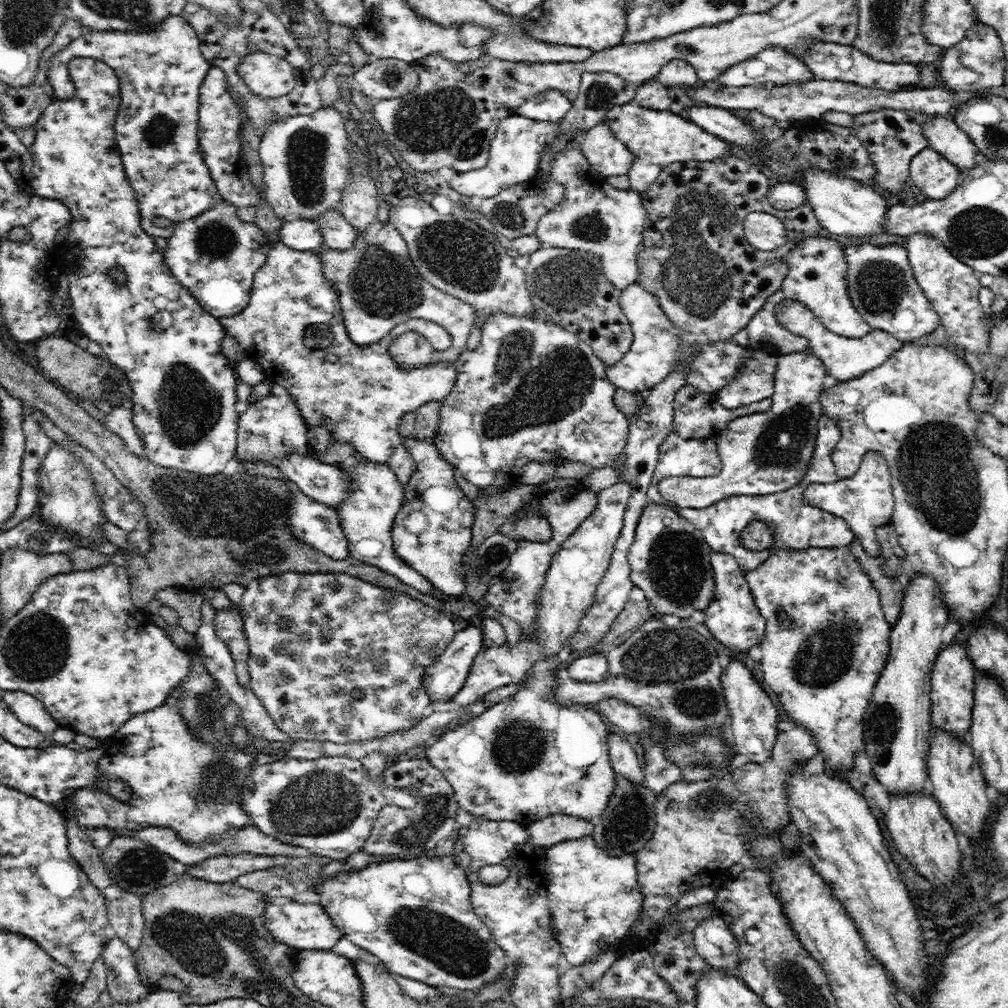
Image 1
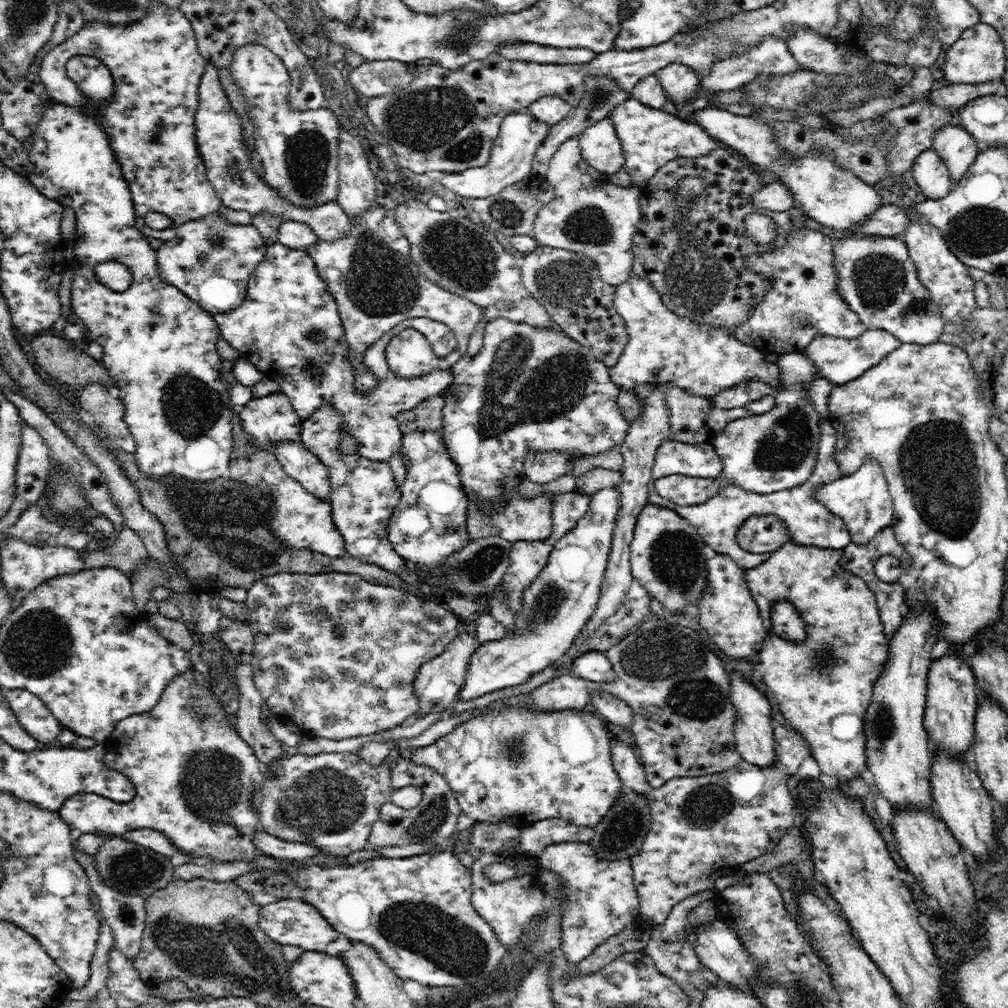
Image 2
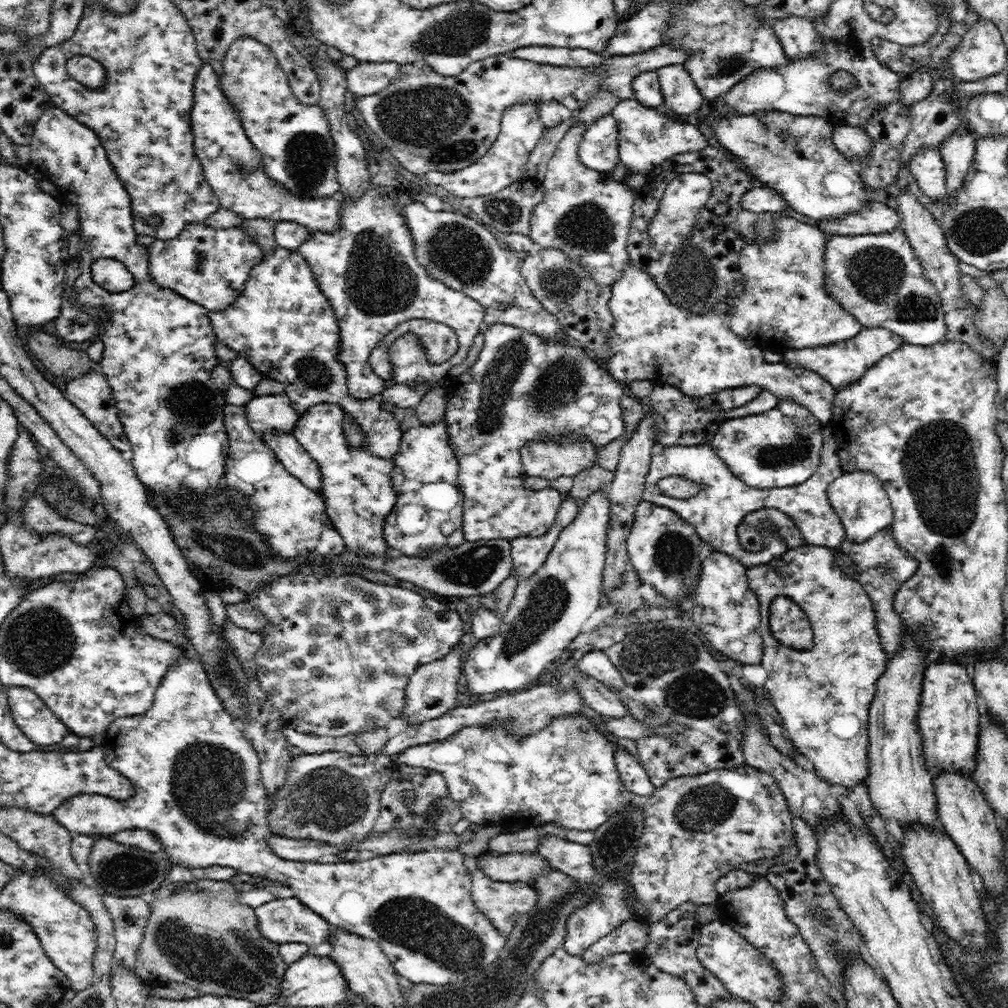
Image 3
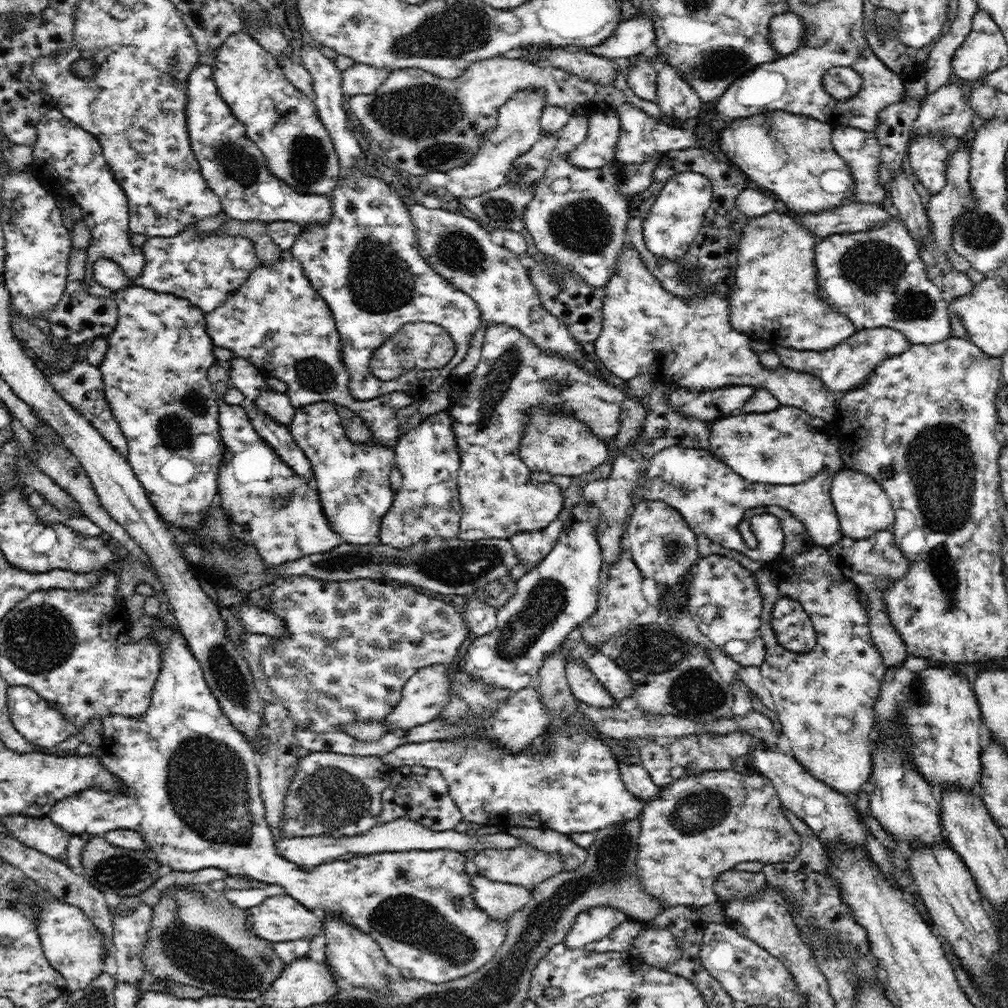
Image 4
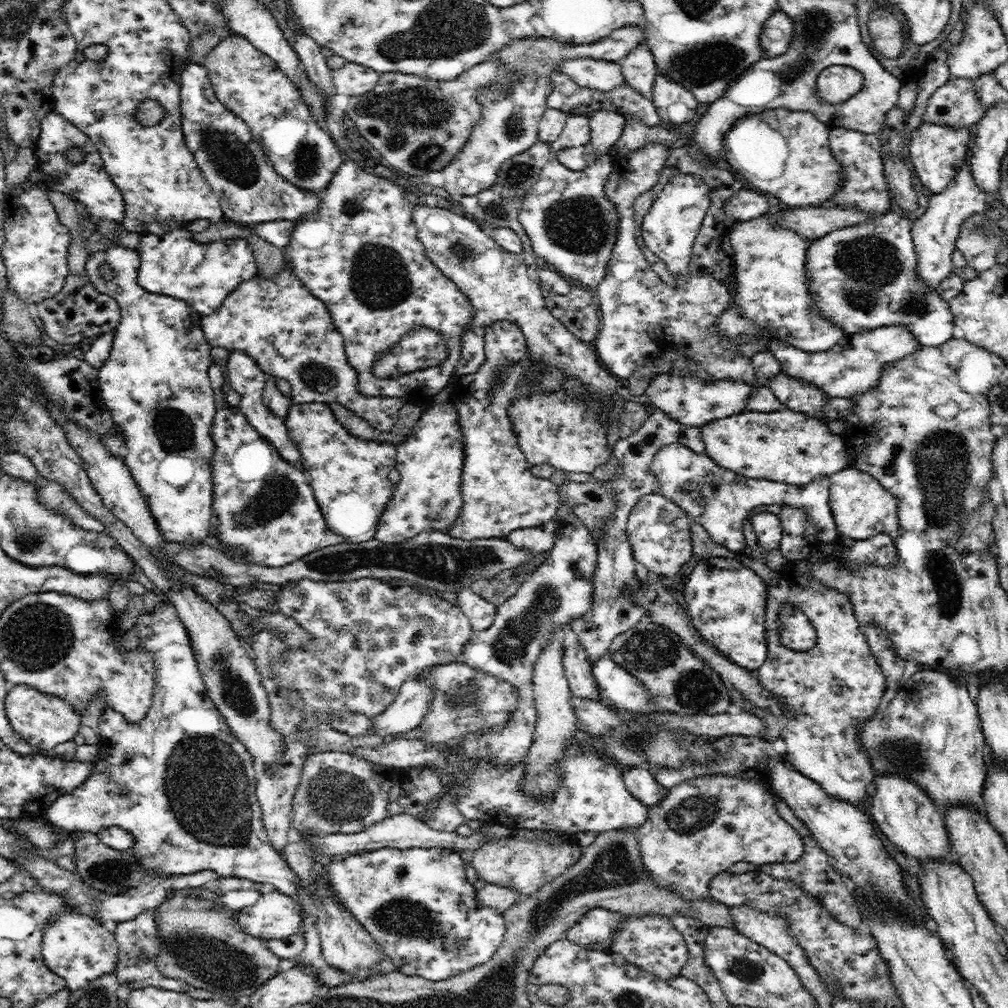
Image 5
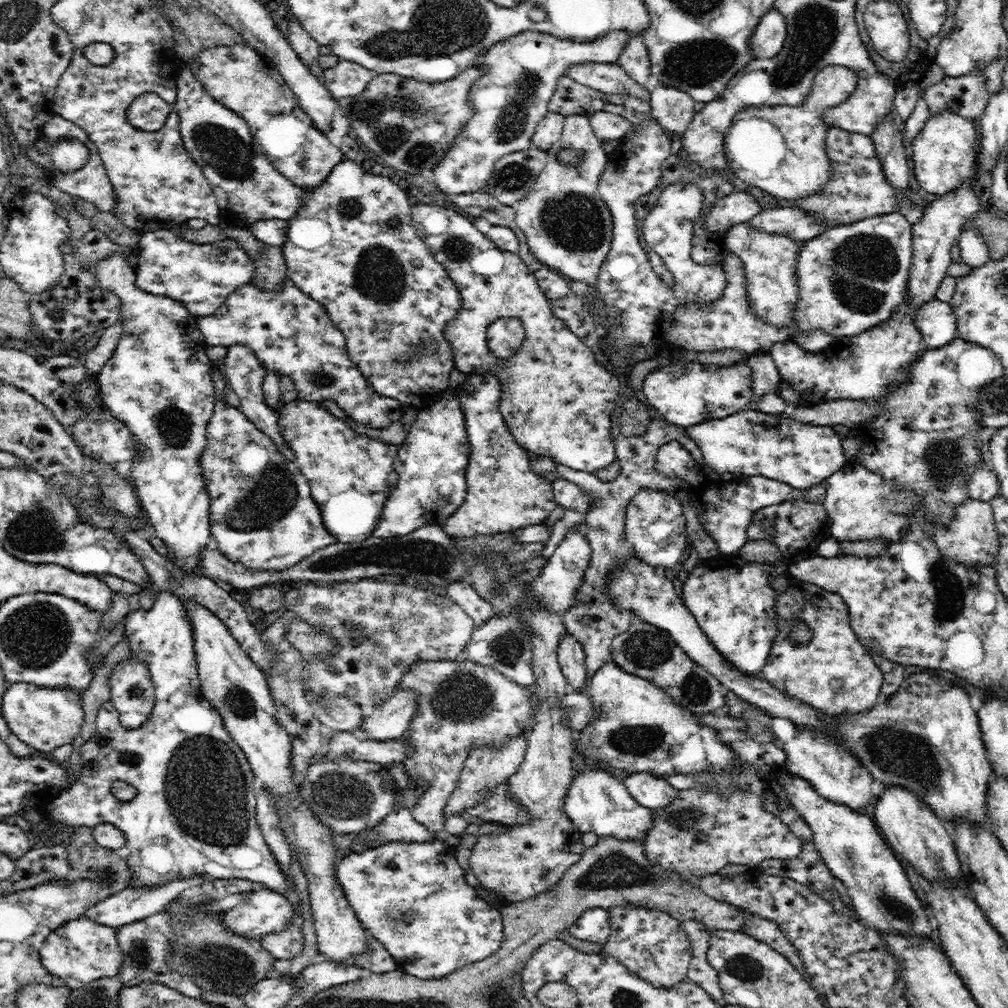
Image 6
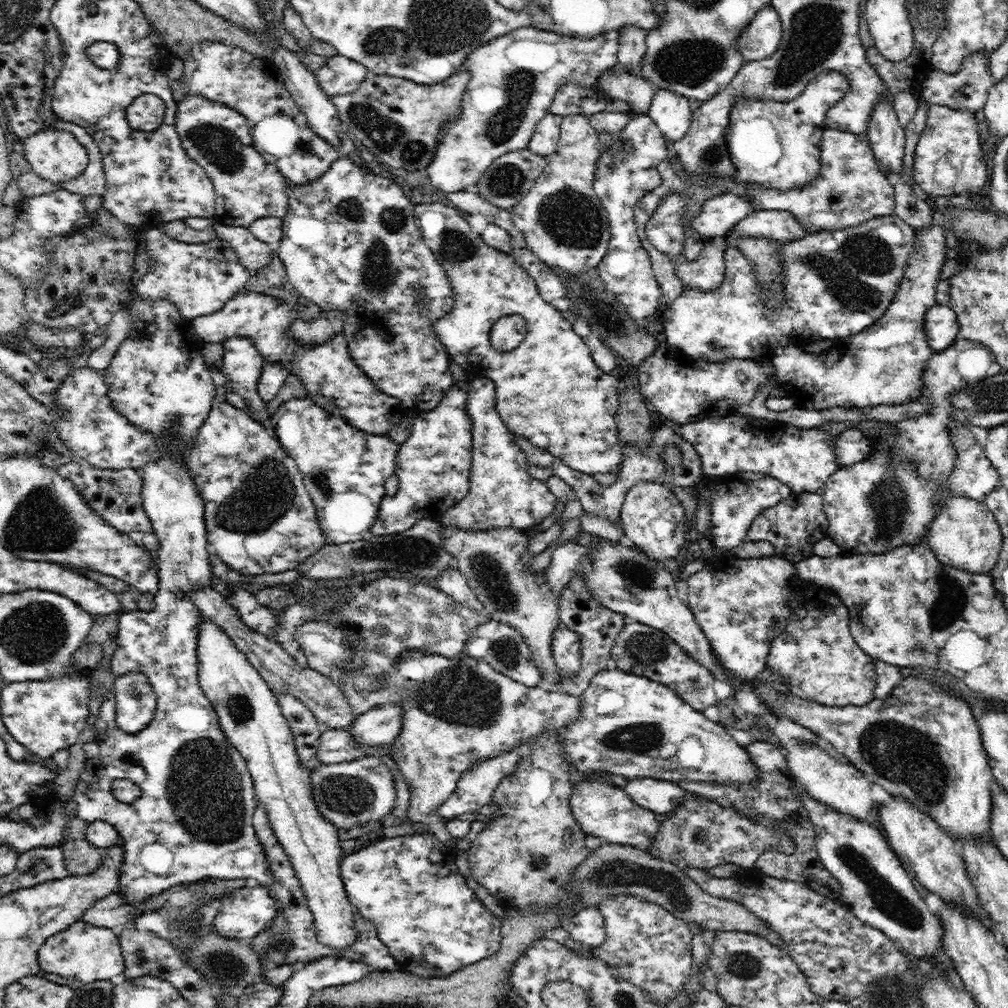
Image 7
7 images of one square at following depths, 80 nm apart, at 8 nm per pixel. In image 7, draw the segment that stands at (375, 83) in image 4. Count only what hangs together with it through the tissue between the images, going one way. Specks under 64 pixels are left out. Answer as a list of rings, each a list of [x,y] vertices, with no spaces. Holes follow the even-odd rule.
[[[332,56],[320,70],[314,71],[318,85],[330,96],[352,94],[365,80],[367,69],[359,62],[345,56]]]

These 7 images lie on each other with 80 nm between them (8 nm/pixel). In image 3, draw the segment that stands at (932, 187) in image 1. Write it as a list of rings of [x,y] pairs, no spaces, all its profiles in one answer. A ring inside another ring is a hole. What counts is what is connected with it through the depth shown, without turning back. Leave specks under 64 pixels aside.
[[[924,146],[910,158],[909,169],[922,192],[934,199],[946,194],[947,174],[938,146]]]

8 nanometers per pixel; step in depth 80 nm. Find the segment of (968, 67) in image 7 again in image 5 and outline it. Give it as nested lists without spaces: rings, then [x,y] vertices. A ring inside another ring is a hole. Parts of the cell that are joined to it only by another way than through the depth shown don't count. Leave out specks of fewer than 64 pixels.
[[[951,78],[930,96],[923,122],[969,129],[984,113],[985,108],[977,99],[972,80]]]

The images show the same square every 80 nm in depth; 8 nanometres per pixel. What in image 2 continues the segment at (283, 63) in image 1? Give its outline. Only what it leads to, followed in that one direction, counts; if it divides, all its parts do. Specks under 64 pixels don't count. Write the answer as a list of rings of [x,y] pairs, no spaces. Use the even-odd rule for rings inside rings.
[[[244,44],[240,48],[236,48],[234,52],[234,58],[232,58],[232,65],[230,68],[231,76],[234,83],[243,91],[245,94],[245,100],[249,106],[249,120],[252,122],[253,126],[253,138],[255,138],[255,148],[260,155],[261,163],[263,169],[265,170],[262,174],[263,179],[275,190],[279,192],[282,198],[285,198],[290,204],[294,206],[299,206],[300,208],[312,208],[312,206],[322,206],[326,202],[335,202],[337,200],[337,194],[340,184],[340,175],[338,175],[338,136],[340,136],[340,128],[343,126],[344,122],[339,118],[334,111],[328,108],[328,106],[323,106],[318,108],[318,110],[294,110],[287,101],[289,95],[289,89],[291,86],[291,78],[288,74],[288,69],[282,63],[281,58],[275,55],[269,48],[266,48],[262,44]]]

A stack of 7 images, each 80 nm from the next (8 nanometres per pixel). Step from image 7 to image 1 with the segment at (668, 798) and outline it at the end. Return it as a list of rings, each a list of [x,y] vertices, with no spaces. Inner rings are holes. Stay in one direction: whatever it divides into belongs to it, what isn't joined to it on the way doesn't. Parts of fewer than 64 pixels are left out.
[[[610,733],[608,745],[614,773],[626,777],[634,785],[644,782],[643,768],[632,746],[615,733]]]

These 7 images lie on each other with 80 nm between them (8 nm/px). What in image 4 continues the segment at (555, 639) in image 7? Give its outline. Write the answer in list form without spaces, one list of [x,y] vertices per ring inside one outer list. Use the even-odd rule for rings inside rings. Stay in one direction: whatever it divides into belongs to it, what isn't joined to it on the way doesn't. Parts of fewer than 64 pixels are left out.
[[[582,658],[565,660],[565,674],[572,694],[578,701],[596,708],[614,708],[619,702],[604,689],[598,677]]]

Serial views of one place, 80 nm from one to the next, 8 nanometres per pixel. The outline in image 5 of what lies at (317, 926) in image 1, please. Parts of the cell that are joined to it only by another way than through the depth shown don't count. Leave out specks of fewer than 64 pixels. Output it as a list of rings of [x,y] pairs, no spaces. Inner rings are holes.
[[[273,891],[258,896],[256,904],[246,906],[238,915],[238,927],[259,939],[286,939],[302,933],[304,913],[293,896]]]

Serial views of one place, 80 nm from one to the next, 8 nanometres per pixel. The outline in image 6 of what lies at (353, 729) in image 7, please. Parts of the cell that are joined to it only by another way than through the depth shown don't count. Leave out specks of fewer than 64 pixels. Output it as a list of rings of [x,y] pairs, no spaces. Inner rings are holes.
[[[398,689],[386,702],[378,704],[370,716],[364,715],[358,734],[378,741],[404,737],[418,712],[416,702],[418,699],[412,689]]]

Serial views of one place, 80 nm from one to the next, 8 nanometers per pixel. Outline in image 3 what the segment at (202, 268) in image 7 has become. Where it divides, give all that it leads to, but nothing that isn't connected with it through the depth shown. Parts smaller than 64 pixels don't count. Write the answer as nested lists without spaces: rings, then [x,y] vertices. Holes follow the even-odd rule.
[[[204,222],[189,224],[176,238],[156,239],[148,246],[150,279],[210,312],[222,312],[242,295],[251,270],[263,258],[256,237],[242,227],[214,229]]]

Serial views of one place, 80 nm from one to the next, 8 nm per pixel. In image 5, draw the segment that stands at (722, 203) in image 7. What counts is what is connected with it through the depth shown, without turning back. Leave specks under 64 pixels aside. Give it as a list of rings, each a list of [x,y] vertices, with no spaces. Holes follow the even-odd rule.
[[[740,189],[736,196],[726,202],[724,211],[740,221],[752,220],[768,212],[768,198],[759,190]]]

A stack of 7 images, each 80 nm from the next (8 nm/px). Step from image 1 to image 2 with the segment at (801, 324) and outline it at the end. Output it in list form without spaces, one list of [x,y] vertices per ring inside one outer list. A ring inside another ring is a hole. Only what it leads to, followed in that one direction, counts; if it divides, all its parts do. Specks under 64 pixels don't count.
[[[867,329],[859,338],[850,340],[816,334],[816,338],[801,352],[814,361],[817,374],[826,380],[830,380],[835,386],[862,376],[870,367],[877,365],[880,360],[900,345],[901,342],[887,331]]]

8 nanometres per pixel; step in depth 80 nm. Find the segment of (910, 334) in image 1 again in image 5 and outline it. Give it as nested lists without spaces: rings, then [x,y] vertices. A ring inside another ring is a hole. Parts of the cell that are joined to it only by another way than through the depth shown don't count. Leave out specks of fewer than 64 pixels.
[[[890,210],[883,215],[870,218],[870,220],[864,222],[864,224],[844,226],[838,228],[838,230],[828,232],[828,234],[822,236],[822,238],[814,239],[806,250],[806,273],[809,294],[813,304],[815,304],[815,308],[822,317],[826,317],[826,319],[832,321],[832,323],[836,323],[837,326],[840,326],[845,331],[846,336],[860,334],[880,327],[902,325],[902,327],[912,330],[912,334],[914,334],[914,337],[916,337],[916,340],[918,340],[918,343],[921,346],[938,347],[945,344],[950,338],[953,338],[955,320],[954,315],[952,315],[952,312],[950,311],[949,302],[944,300],[944,298],[941,298],[936,290],[931,290],[929,287],[925,286],[925,283],[918,277],[916,249],[914,248],[911,233],[911,220],[907,219],[902,214]]]

